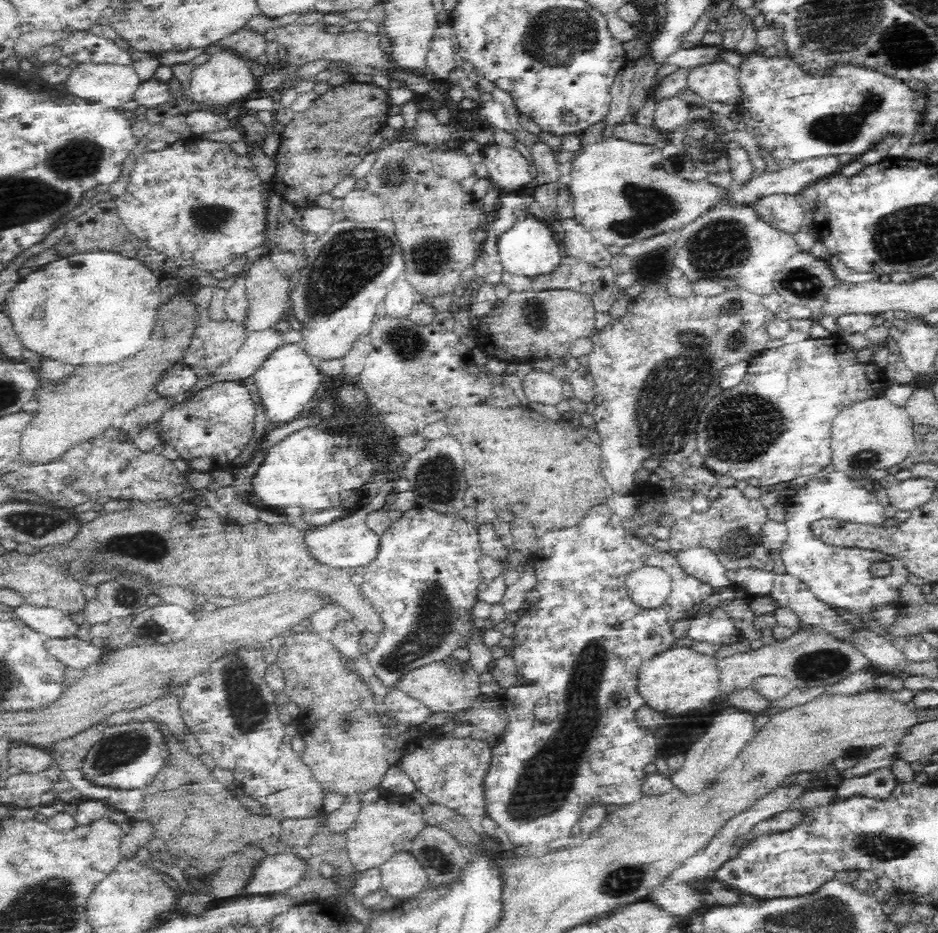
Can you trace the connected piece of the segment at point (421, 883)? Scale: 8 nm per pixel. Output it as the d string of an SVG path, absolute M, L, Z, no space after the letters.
M400 851L388 858L381 871L382 893L404 902L414 898L428 886L428 876L416 857Z

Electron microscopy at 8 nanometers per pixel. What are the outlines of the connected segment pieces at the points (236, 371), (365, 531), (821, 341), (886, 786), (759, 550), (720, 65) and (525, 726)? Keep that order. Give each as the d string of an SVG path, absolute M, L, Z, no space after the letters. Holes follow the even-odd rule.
M270 328L265 331L249 331L244 344L239 351L229 358L226 364L214 370L214 376L208 380L197 379L196 384L192 386L192 392L198 394L212 383L220 381L242 381L248 376L253 376L255 370L272 354L274 350L284 345L282 341L282 332Z
M396 479L386 481L378 489L377 493L371 495L371 505L365 506L352 514L340 515L335 521L330 520L327 523L318 522L314 525L314 530L308 530L304 541L308 544L308 551L320 564L326 564L332 568L354 568L359 570L366 568L379 554L380 538L378 533L368 528L366 517L372 511L382 509L385 504L385 498L391 492L395 491Z
M835 335L766 349L750 359L745 376L738 386L722 390L706 404L696 430L697 450L704 458L703 467L716 476L728 475L734 480L755 481L759 487L790 482L825 470L832 460L832 418L842 410L842 406L882 393L887 383L883 368L870 362L859 363L856 349L846 346Z
M890 767L878 768L840 781L834 799L840 800L854 794L886 798L898 783Z
M738 487L721 489L719 497L711 501L710 508L703 513L694 511L688 518L675 521L671 527L670 549L682 552L696 546L714 551L719 560L731 570L740 568L762 568L773 570L774 563L761 542L761 529L767 521L767 508L758 498L746 496Z
M725 61L700 64L688 69L687 89L700 98L738 105L740 102L740 83L736 76L736 68Z
M606 503L594 505L586 512L586 516L581 518L580 522L576 523L576 526L540 532L536 541L538 550L530 556L531 561L534 563L538 579L534 590L540 600L530 606L521 619L515 622L515 629L512 636L513 647L511 648L511 655L516 663L516 671L518 671L518 675L523 679L523 684L510 686L505 690L502 699L509 716L509 721L504 732L500 735L500 741L497 745L491 747L492 760L490 760L490 766L488 766L488 770L486 770L484 778L482 778L486 815L496 822L509 845L548 846L548 844L552 844L558 838L564 838L564 836L570 838L574 833L573 826L576 824L576 821L582 816L584 810L588 806L592 806L594 802L603 802L604 805L611 808L613 806L632 804L632 802L640 800L640 797L644 795L641 791L641 786L644 778L648 775L644 772L644 767L647 764L654 763L657 754L656 738L650 736L650 732L640 730L638 723L634 722L636 710L644 704L644 700L640 697L637 689L639 684L639 668L643 665L644 661L654 658L657 654L675 646L677 638L672 635L672 625L674 622L688 618L692 614L695 605L699 605L703 600L706 600L707 597L713 594L713 587L702 582L694 575L688 574L680 566L677 557L671 556L668 551L658 551L654 546L646 544L645 541L638 539L633 534L627 534L621 525L622 521L619 516L612 514L612 510L610 510L610 507ZM643 566L662 568L670 575L672 589L660 608L640 608L628 596L625 583L627 576ZM544 697L552 698L562 703L562 714L558 718L560 730L556 728L556 724L536 720L533 713L534 706L538 699Z

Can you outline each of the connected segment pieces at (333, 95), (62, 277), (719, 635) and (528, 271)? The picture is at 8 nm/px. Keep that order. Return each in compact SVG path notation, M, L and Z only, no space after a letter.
M353 80L338 86L331 86L309 108L295 113L293 119L284 126L279 149L273 156L276 171L270 181L271 191L295 208L317 205L320 195L329 193L336 184L347 176L351 176L354 168L371 152L368 145L370 136L378 133L387 124L390 104L391 100L387 91L374 83L366 84Z
M82 252L28 274L6 296L5 313L28 350L66 364L114 364L142 350L160 308L160 280L134 258Z
M719 606L708 613L693 616L687 636L698 642L715 645L734 644L744 638L732 618Z
M532 214L518 218L512 228L501 234L497 238L497 247L497 259L501 261L503 272L528 278L552 272L563 256L562 244L552 230Z

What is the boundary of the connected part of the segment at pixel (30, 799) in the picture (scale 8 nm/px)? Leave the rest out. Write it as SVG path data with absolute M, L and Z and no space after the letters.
M45 771L35 773L34 775L19 773L10 775L5 780L5 788L12 795L13 801L11 805L14 808L28 808L43 805L40 798L46 792L53 790L53 783L52 778Z

